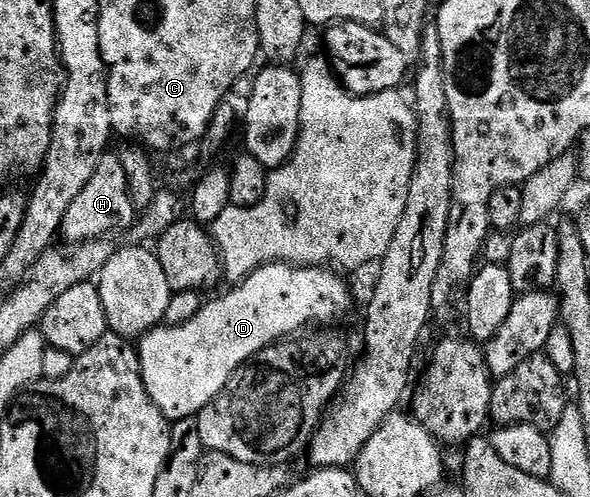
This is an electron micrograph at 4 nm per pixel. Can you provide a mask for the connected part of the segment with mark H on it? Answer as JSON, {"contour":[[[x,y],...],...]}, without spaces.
{"contour":[[[108,153],[102,163],[92,173],[92,181],[84,185],[80,197],[72,201],[68,213],[64,213],[61,234],[67,235],[67,240],[76,243],[85,243],[87,239],[100,239],[109,236],[118,226],[129,229],[136,222],[136,208],[132,197],[129,195],[129,177],[117,154]]]}

